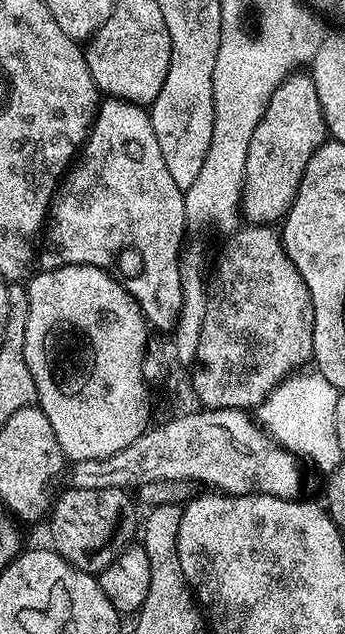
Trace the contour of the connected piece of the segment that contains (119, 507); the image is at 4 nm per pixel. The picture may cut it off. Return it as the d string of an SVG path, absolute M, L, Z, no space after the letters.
M68 487L65 489L66 491L59 497L56 497L54 504L52 505L52 510L49 514L49 532L51 534L50 545L52 549L58 553L59 556L65 558L71 565L73 565L77 569L81 569L82 572L89 572L92 574L98 574L102 572L102 570L107 565L111 565L113 561L124 551L126 547L128 547L134 540L132 540L134 534L136 537L138 528L139 528L139 514L135 512L135 502L131 497L129 498L130 493L126 489L117 488L117 487L105 487L102 489L92 489L92 490L81 490L80 488Z

